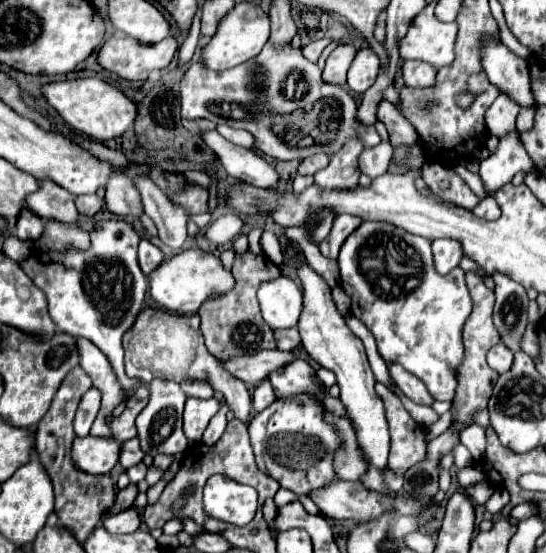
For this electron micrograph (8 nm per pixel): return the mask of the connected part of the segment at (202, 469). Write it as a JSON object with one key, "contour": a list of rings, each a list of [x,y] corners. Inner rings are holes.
{"contour":[[[233,418],[231,420],[233,424],[227,424],[229,428],[225,430],[225,434],[221,436],[221,440],[213,446],[205,446],[205,444],[195,444],[195,446],[189,446],[183,454],[183,460],[181,460],[181,468],[179,472],[175,474],[175,478],[167,484],[167,488],[163,490],[161,498],[153,504],[153,506],[147,506],[145,508],[145,524],[153,530],[153,528],[163,528],[163,524],[175,516],[179,518],[191,518],[195,520],[199,526],[207,528],[209,532],[225,532],[229,526],[227,524],[221,524],[221,520],[213,520],[213,518],[205,518],[203,514],[203,486],[207,482],[207,478],[211,474],[231,474],[233,480],[239,480],[241,484],[249,484],[253,486],[257,492],[259,492],[259,502],[263,502],[267,496],[275,496],[275,492],[281,488],[277,484],[277,480],[273,480],[271,476],[265,476],[265,472],[261,472],[255,464],[255,456],[253,456],[253,448],[249,444],[249,434],[247,434],[247,428],[245,424],[241,424],[241,420]],[[193,486],[193,492],[187,496],[185,500],[185,506],[179,510],[179,512],[173,512],[173,500],[177,496],[183,496],[185,490]]]}

